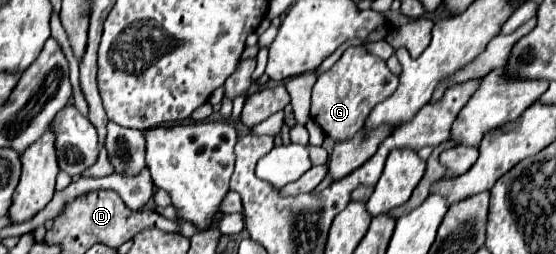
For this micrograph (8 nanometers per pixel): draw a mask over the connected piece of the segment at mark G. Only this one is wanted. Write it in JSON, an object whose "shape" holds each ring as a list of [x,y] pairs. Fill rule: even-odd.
{"shape":[[[349,46],[343,56],[333,64],[331,70],[321,74],[313,86],[311,118],[323,128],[323,132],[341,142],[351,140],[363,126],[369,110],[387,100],[399,84],[399,78],[385,66],[385,60],[365,52],[363,48]]]}

